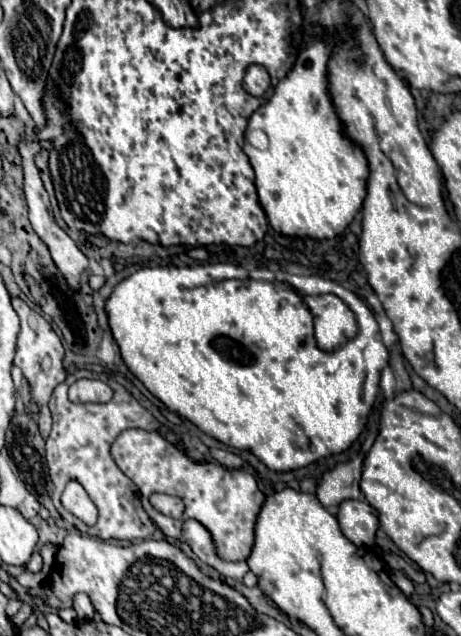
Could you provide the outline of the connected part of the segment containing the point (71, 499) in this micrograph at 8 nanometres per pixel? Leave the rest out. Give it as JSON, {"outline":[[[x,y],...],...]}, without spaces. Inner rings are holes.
{"outline":[[[69,481],[67,483],[67,487],[63,491],[63,497],[61,497],[61,503],[67,511],[71,511],[75,517],[85,521],[87,525],[93,525],[97,521],[97,507],[93,505],[91,497],[79,481]]]}

